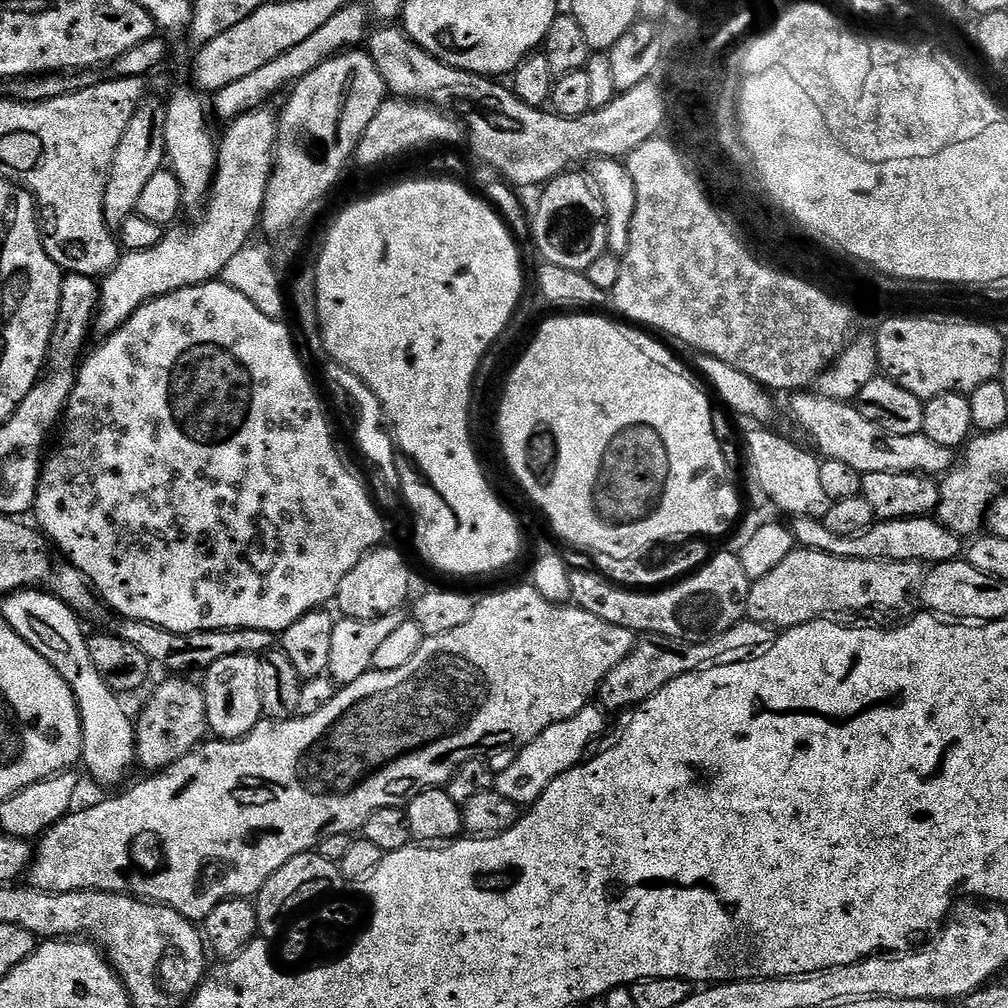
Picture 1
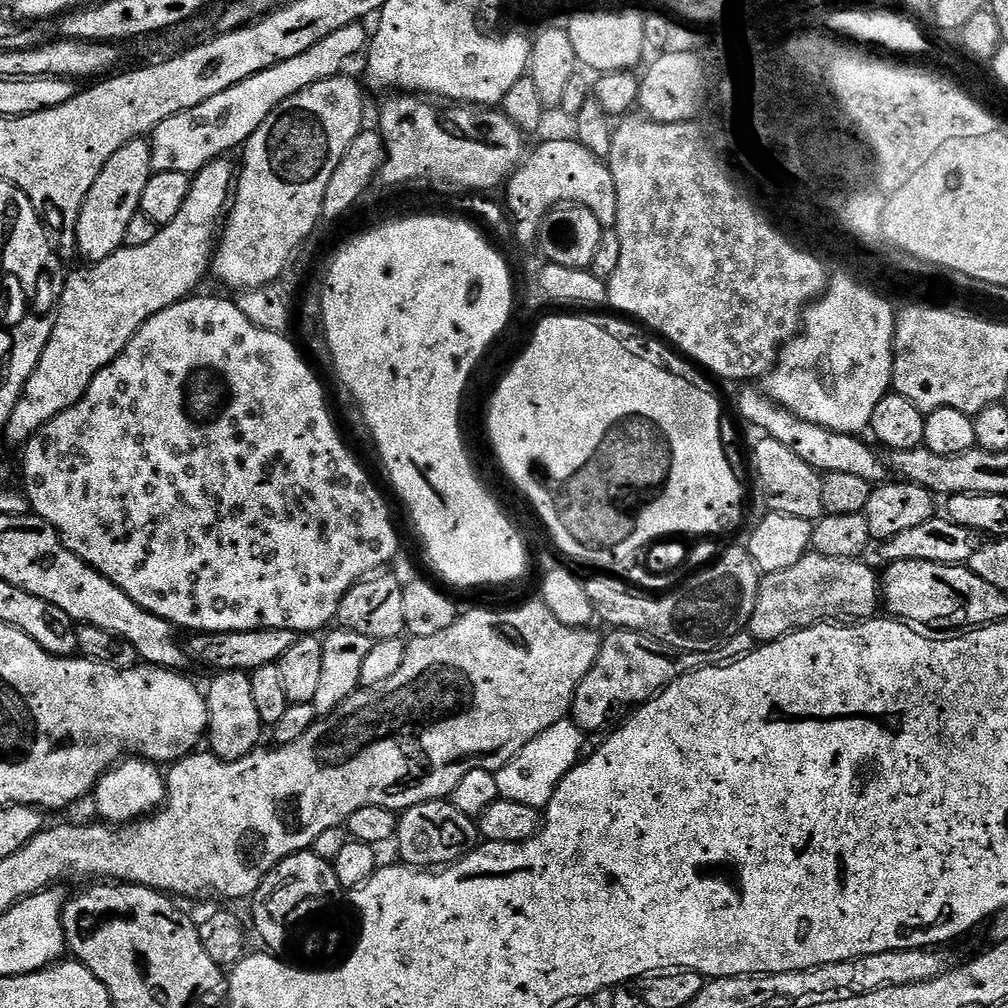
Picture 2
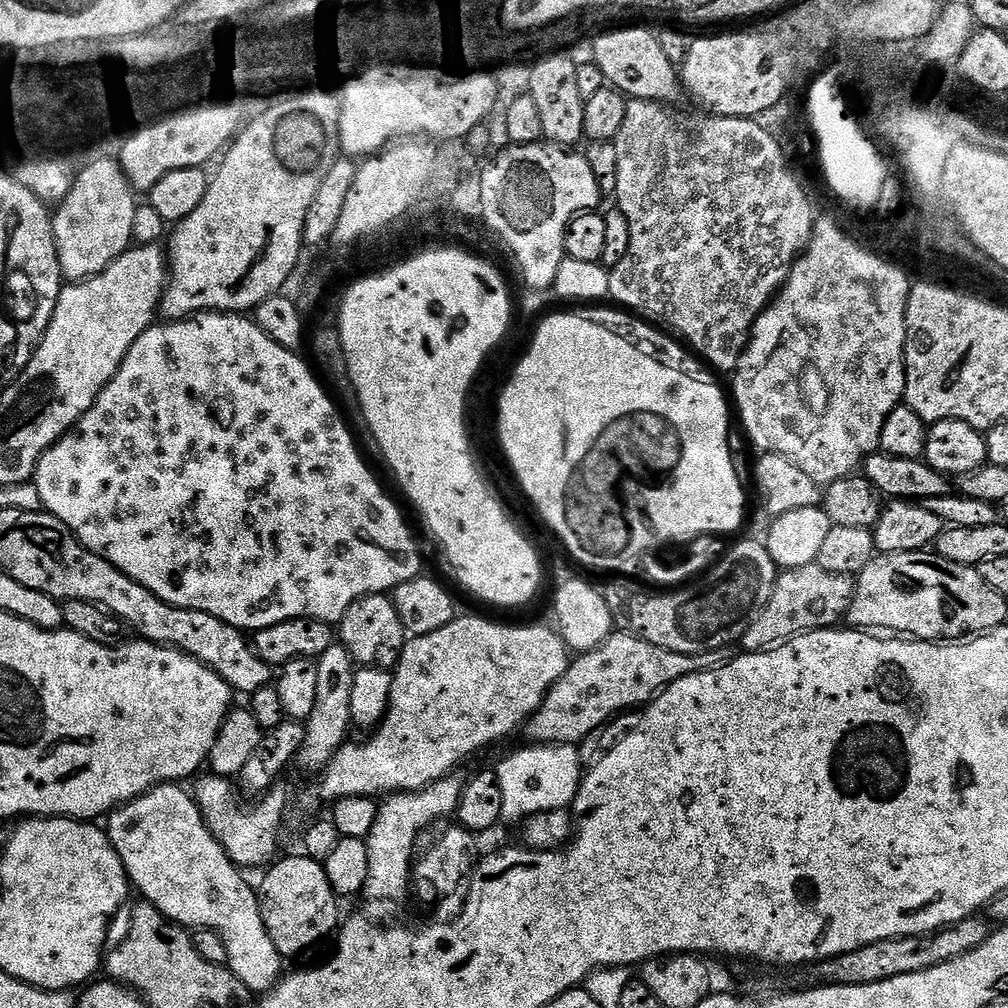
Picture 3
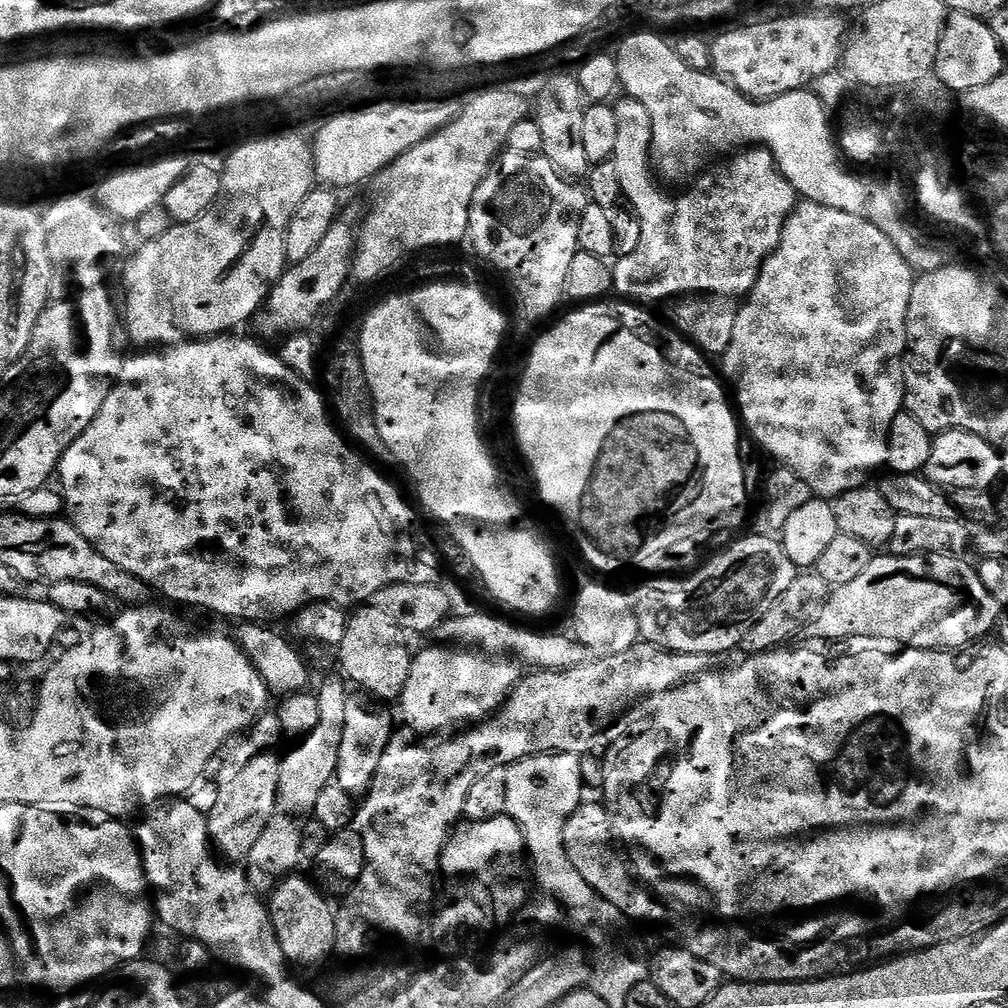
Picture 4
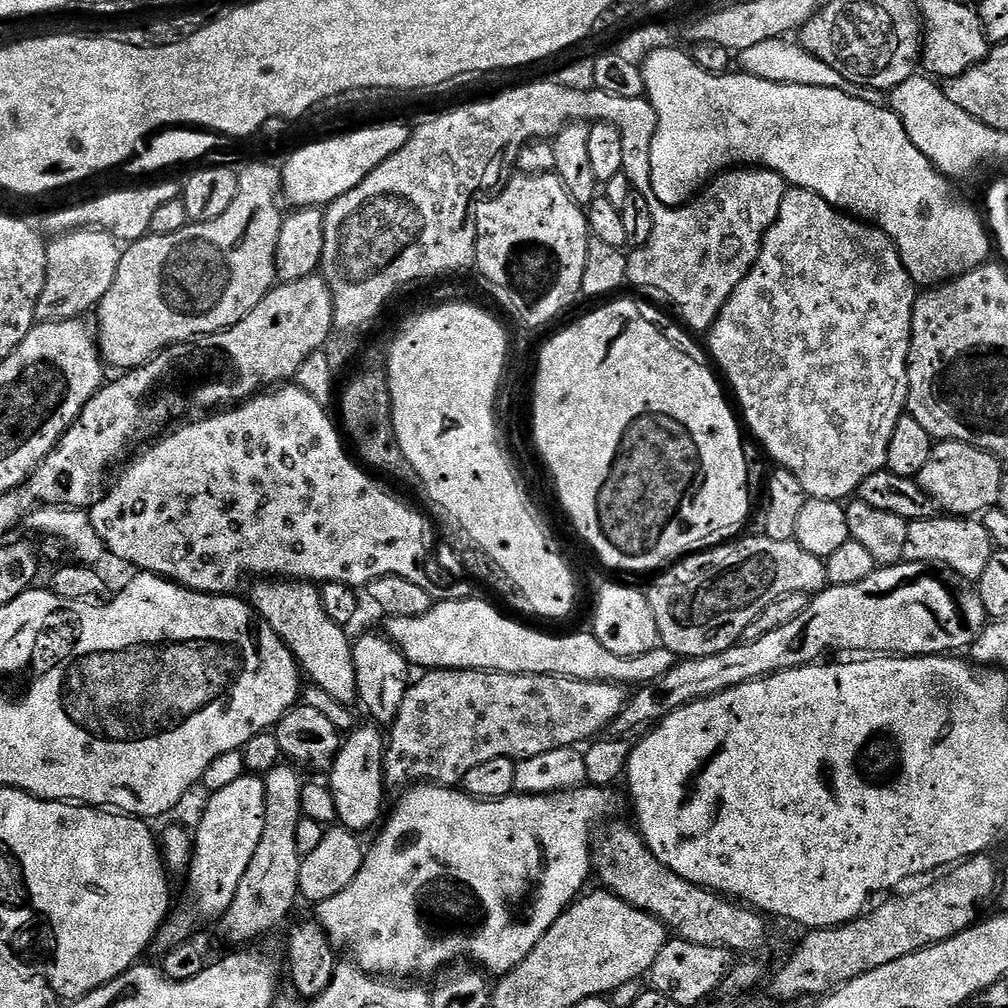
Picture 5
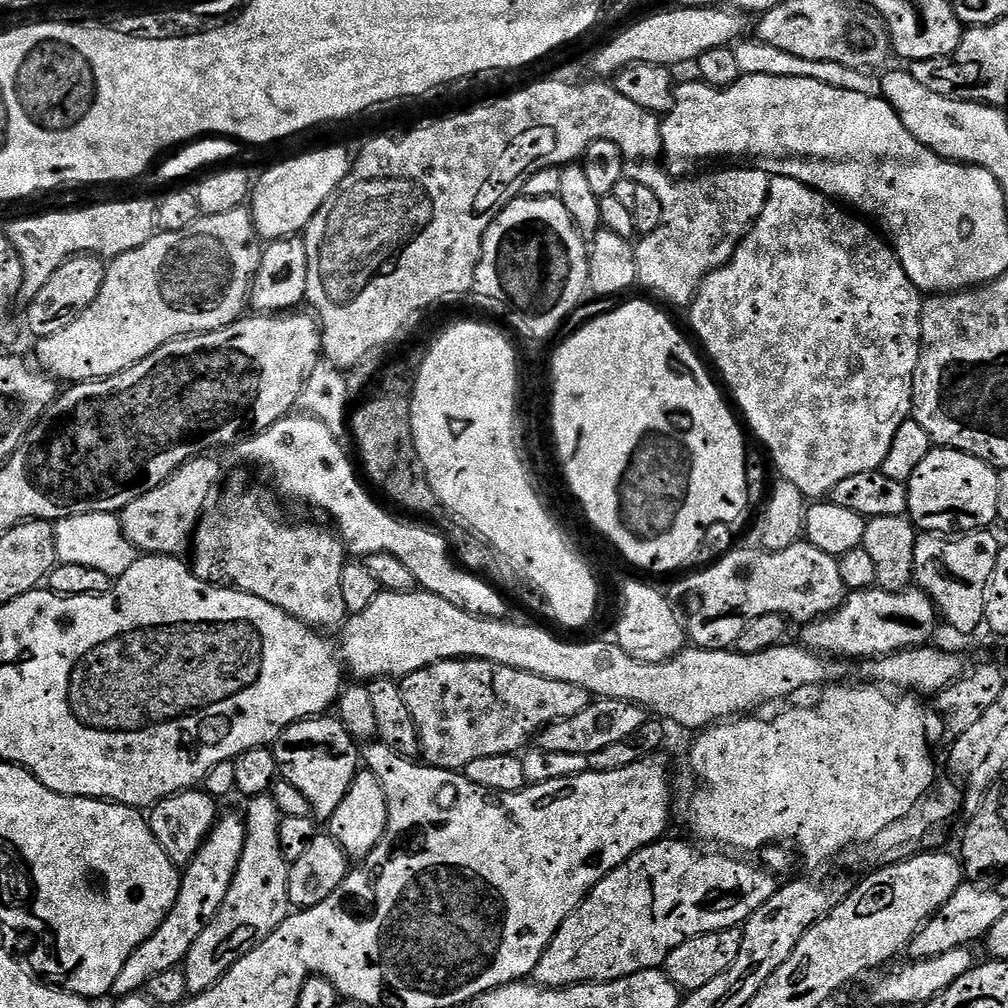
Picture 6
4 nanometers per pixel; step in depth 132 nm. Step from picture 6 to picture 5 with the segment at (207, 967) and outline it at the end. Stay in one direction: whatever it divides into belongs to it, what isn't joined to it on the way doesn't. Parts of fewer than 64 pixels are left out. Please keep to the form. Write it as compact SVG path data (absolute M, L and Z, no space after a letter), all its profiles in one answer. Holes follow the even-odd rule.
M281 762L263 777L266 790L266 826L262 830L262 838L258 841L258 850L255 851L254 858L239 883L233 904L222 917L225 934L236 940L252 940L255 936L278 927L291 914L292 907L300 896L298 870L302 858L298 854L298 842L294 842L294 834L298 831L298 822L302 819L300 803L305 781L295 771L299 772L295 767Z

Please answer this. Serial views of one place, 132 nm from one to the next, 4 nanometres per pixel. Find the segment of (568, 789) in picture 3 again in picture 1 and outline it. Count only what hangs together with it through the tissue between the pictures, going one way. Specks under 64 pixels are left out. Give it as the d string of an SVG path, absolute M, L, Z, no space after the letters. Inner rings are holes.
M589 706L574 714L574 718L566 718L566 722L551 724L546 731L538 734L533 744L527 744L523 750L511 757L512 765L509 768L498 772L494 780L495 792L518 806L535 804L546 786L554 782L554 778L566 774L585 759L584 751L591 746L592 740L598 739L604 732L604 719L605 713L599 707Z

